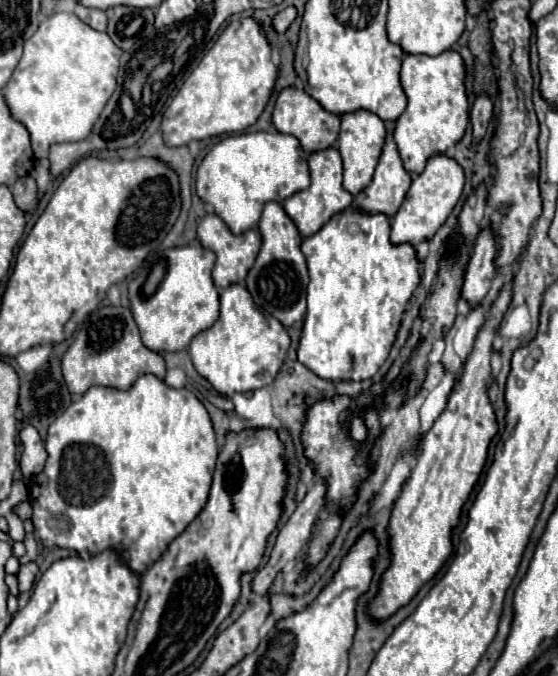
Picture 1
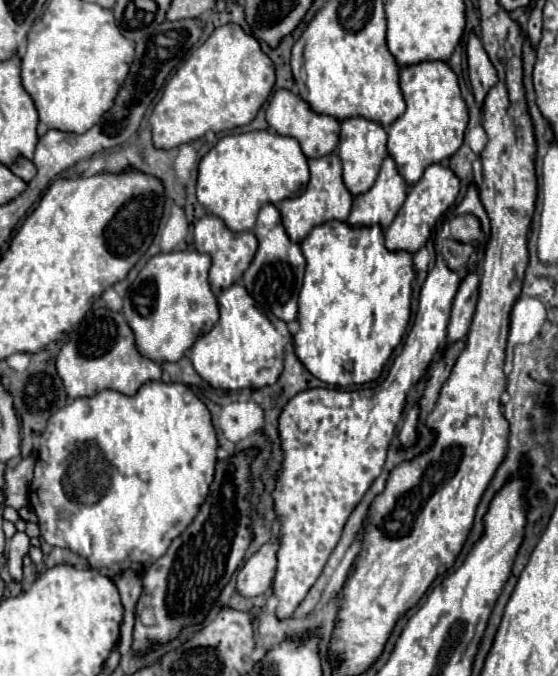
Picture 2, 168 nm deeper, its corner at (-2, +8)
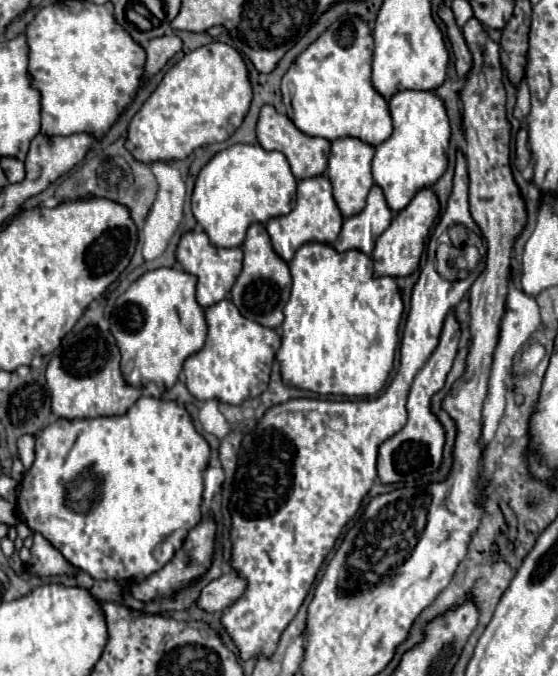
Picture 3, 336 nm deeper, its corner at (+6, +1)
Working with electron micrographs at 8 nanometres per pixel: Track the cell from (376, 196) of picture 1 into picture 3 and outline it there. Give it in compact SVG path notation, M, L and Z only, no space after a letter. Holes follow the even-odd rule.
M373 185L367 197L367 205L359 215L353 215L343 221L343 229L333 243L337 251L359 249L363 253L371 253L375 239L389 227L393 219L393 211L389 209L383 189Z

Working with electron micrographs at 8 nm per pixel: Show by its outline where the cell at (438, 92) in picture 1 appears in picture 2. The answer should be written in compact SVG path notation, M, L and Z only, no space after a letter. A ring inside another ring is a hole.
M423 62L401 68L401 92L407 110L387 130L387 152L395 160L397 172L405 184L413 186L427 166L445 162L459 150L467 128L467 106L457 76L445 62Z

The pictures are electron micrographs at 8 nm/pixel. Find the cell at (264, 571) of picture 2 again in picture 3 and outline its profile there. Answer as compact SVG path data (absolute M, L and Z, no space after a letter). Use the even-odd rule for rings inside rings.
M229 569L217 581L211 581L199 597L199 607L205 611L225 611L245 593L245 579L237 571Z

